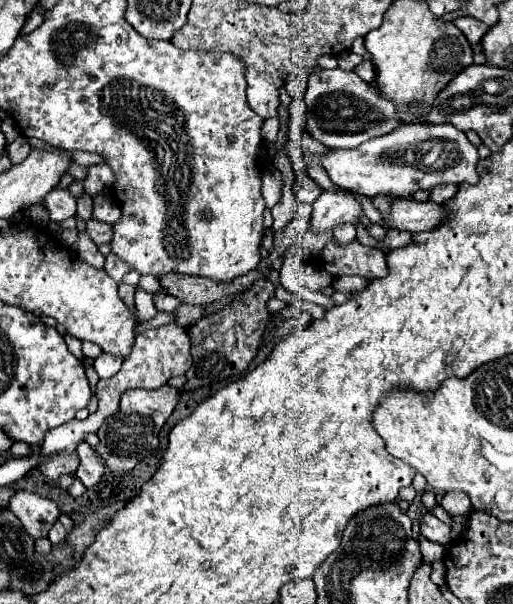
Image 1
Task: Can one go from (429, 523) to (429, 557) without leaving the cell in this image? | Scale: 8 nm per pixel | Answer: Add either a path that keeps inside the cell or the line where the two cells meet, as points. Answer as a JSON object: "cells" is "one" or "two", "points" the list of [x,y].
{"cells":"two","points":[[420,533],[425,538],[427,538],[427,540],[444,545]]}

